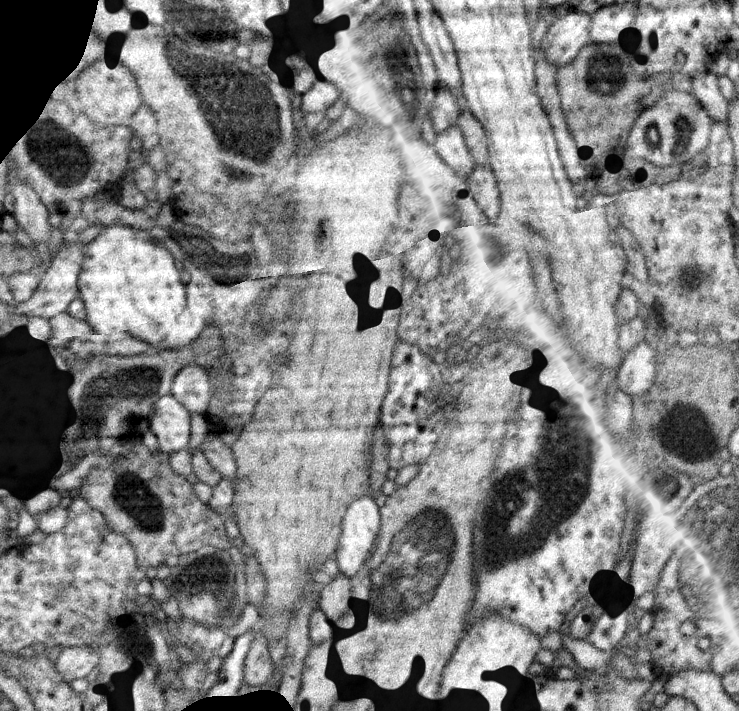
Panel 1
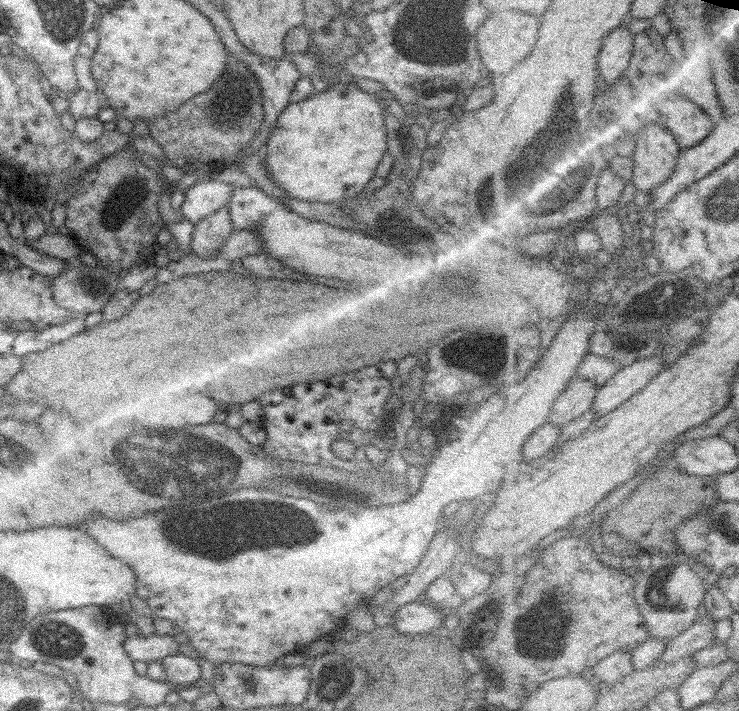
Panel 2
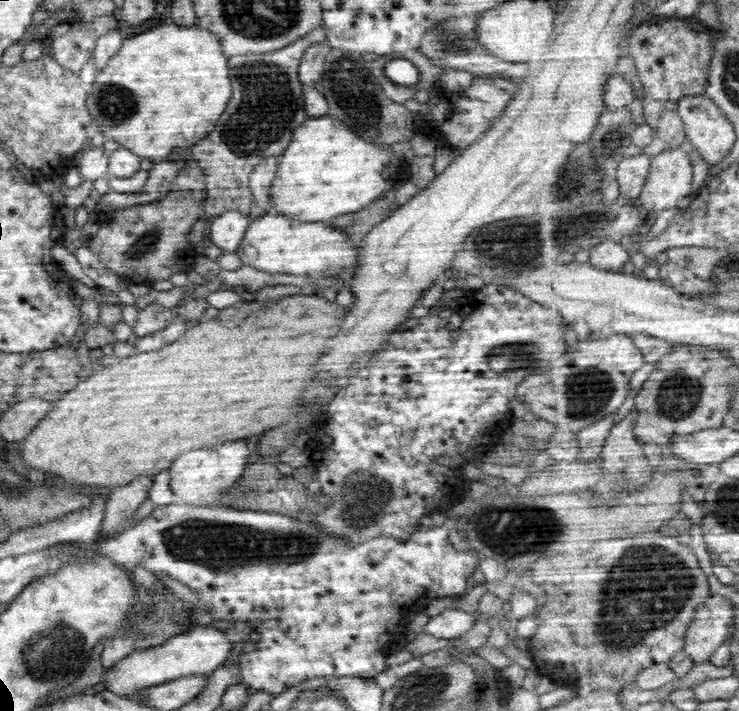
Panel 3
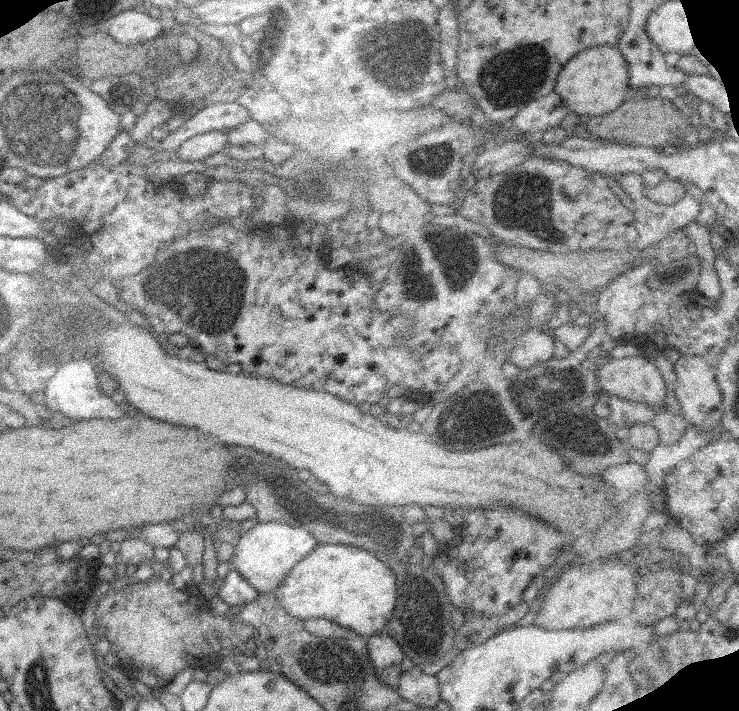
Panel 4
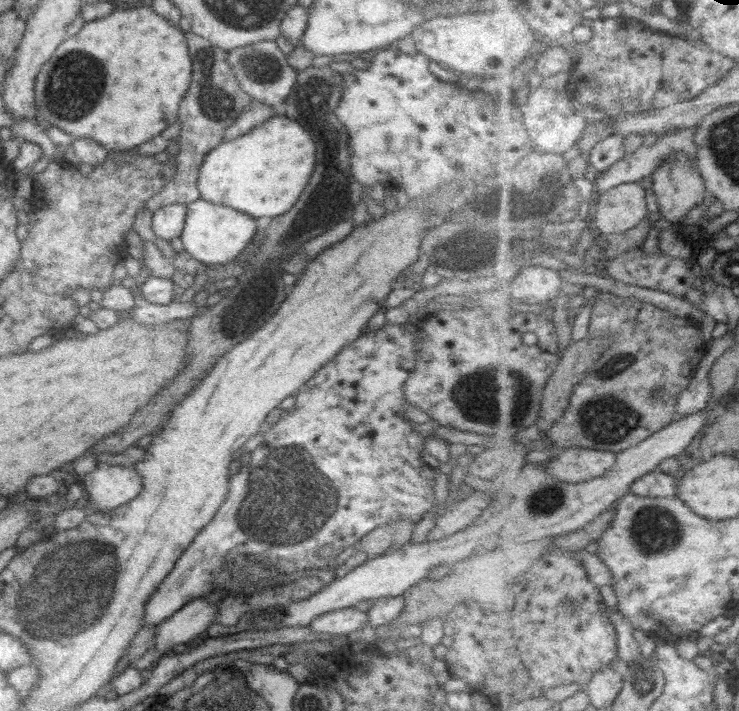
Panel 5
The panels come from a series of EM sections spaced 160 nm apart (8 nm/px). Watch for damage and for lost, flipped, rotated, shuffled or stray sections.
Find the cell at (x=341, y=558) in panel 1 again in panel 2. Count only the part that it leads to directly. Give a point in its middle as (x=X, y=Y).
(x=179, y=413)

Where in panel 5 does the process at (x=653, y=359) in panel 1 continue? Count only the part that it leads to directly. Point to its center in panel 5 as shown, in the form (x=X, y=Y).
(x=342, y=622)

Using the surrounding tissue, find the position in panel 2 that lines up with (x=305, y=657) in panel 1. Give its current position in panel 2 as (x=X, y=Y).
(x=42, y=404)

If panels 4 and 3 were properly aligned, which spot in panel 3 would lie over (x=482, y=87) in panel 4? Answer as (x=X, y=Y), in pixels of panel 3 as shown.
(x=701, y=517)

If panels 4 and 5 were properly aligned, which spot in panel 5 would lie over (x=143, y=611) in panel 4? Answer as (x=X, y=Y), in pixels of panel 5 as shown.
(x=84, y=240)

